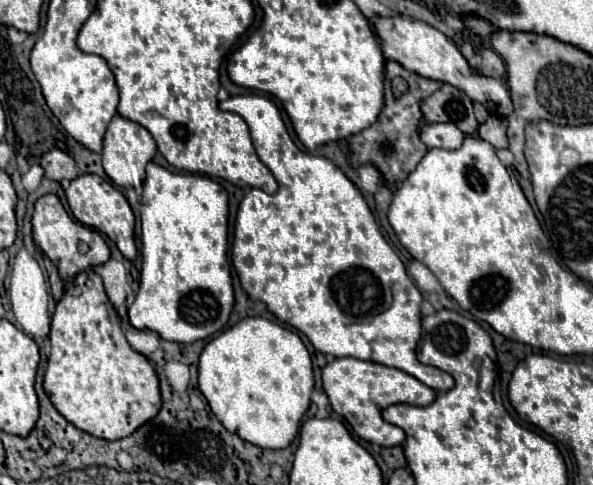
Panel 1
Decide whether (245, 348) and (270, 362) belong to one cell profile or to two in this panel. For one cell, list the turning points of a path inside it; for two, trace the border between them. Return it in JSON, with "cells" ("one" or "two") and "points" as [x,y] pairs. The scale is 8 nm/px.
{"cells":"one","points":[[260,349]]}

